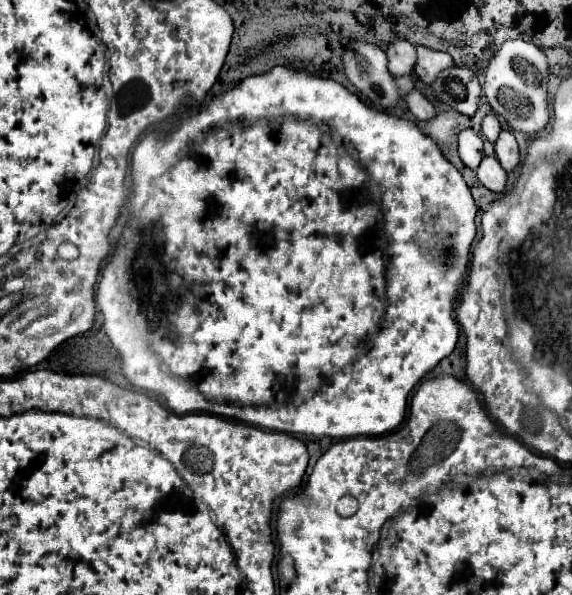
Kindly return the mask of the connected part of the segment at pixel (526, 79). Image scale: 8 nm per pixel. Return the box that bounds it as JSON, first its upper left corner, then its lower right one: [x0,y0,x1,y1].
[484,39,548,135]

